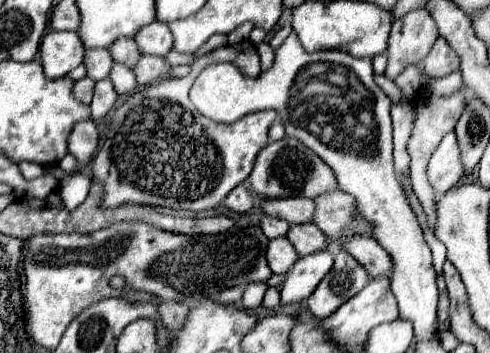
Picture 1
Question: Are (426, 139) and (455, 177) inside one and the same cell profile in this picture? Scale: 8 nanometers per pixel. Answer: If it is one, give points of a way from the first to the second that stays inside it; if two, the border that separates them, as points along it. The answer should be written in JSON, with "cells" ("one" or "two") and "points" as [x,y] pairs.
{"cells":"two","points":[[436,194],[433,186],[429,183],[426,170],[427,162],[433,156],[442,138],[447,133],[455,130]]}

